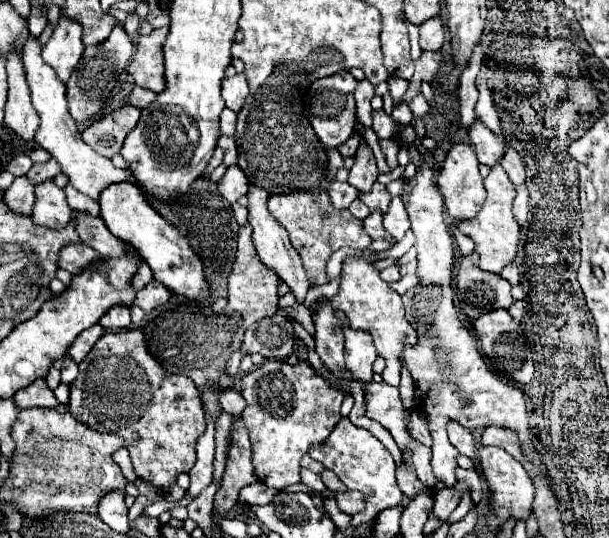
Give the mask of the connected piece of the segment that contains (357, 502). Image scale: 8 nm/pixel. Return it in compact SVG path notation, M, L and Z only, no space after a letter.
M351 490L337 492L337 506L345 514L357 514L359 510L363 510L363 494Z

